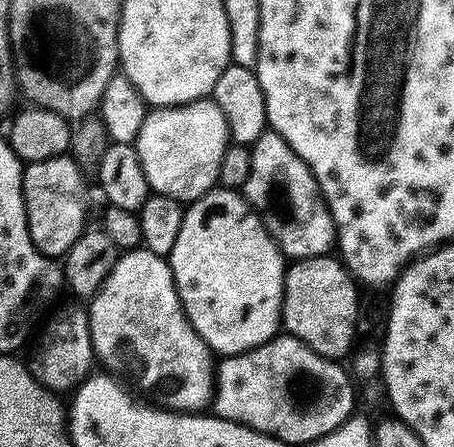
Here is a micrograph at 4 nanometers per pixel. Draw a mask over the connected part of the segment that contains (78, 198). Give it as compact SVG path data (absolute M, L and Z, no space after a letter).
M71 155L50 157L44 161L30 162L23 170L23 202L29 235L33 243L46 257L62 258L77 243L79 236L88 228L87 222L87 189L83 186L83 173L80 162Z

